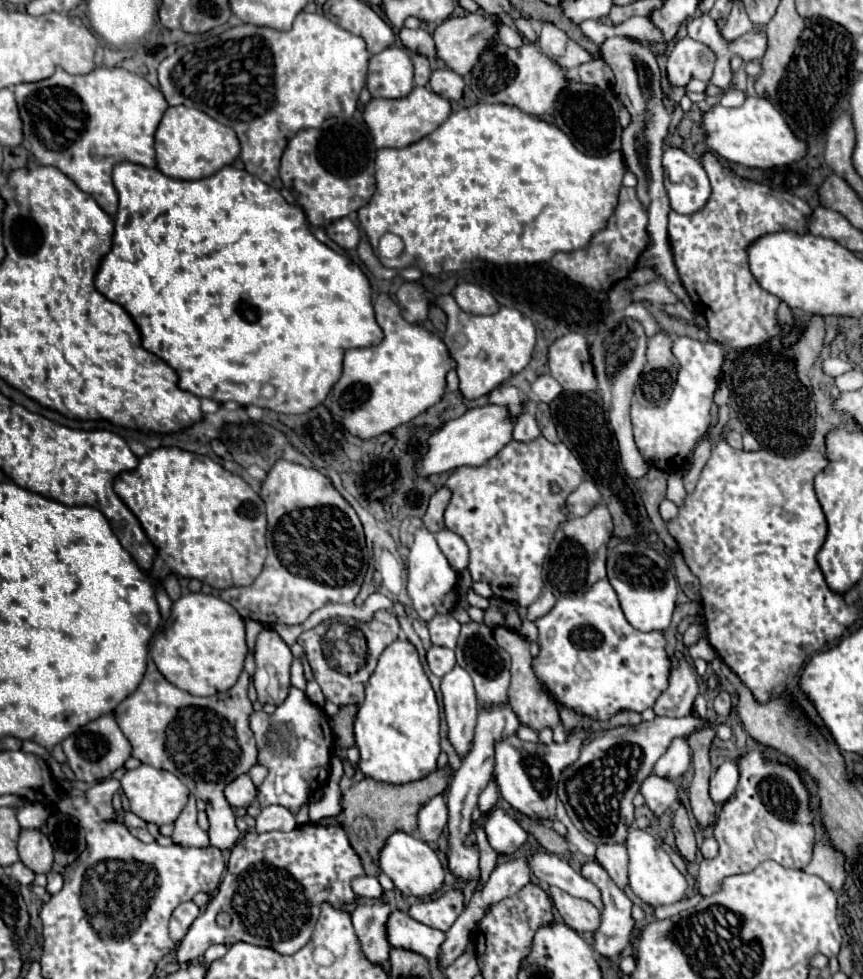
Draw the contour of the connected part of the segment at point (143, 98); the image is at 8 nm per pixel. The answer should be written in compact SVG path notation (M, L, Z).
M102 66L94 68L86 76L72 76L66 70L56 68L56 74L46 80L14 86L14 96L24 122L24 148L28 148L42 166L54 166L62 170L72 182L76 182L82 192L94 196L98 206L112 218L118 210L118 194L112 184L112 168L120 162L132 162L150 168L156 166L154 132L168 104L158 88L124 68Z

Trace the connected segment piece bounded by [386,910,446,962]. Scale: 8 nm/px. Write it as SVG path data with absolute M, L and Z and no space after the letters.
M392 910L386 922L386 940L390 948L404 948L422 954L430 962L438 960L440 944L444 942L446 934L420 924L418 920L410 918L406 912Z

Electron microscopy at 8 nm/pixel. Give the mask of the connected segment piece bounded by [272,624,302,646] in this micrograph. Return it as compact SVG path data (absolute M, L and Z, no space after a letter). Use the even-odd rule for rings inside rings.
M274 624L272 630L276 630L276 632L280 634L280 638L282 638L288 646L292 646L292 644L296 642L296 638L300 636L300 632L302 632L300 626L286 626L286 624Z

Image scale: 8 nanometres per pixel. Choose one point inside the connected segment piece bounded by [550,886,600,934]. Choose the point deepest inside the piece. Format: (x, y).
(582, 916)

